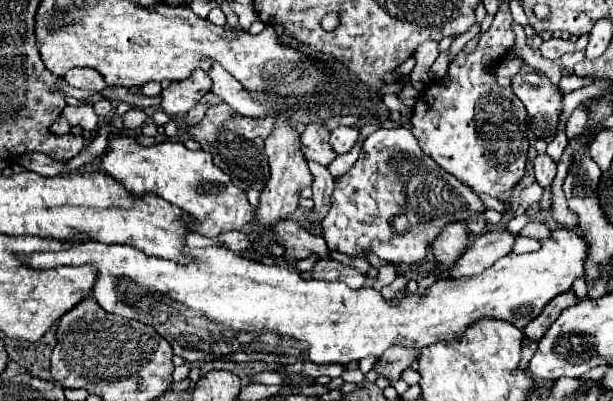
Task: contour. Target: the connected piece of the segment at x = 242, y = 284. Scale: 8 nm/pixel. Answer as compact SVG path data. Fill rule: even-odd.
M557 228L549 238L539 240L541 248L529 254L507 254L499 258L489 270L477 276L457 278L457 280L437 280L425 296L419 292L405 294L403 300L385 300L373 288L351 290L343 282L323 282L323 280L303 280L289 266L265 266L235 256L227 248L189 248L193 262L181 266L171 260L157 256L147 256L145 252L121 246L121 244L99 244L87 242L77 244L71 250L61 252L35 252L25 256L25 264L35 270L49 270L57 266L83 266L91 264L97 268L97 284L93 286L93 298L99 306L111 314L139 320L153 326L169 344L173 352L183 360L195 362L275 362L275 364L295 364L303 360L313 360L315 364L349 364L351 360L361 360L369 354L381 356L389 346L413 346L425 348L437 340L459 338L461 332L481 316L493 316L525 328L533 318L541 314L545 304L555 296L569 292L577 278L587 280L585 258L589 246L583 236L575 230Z

